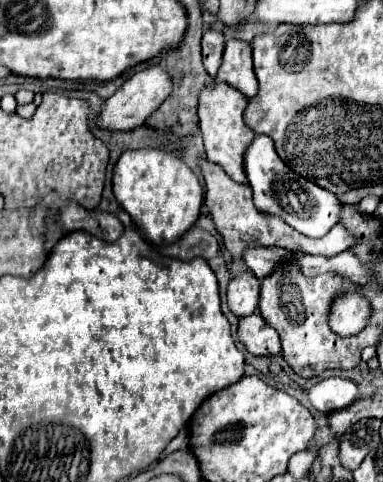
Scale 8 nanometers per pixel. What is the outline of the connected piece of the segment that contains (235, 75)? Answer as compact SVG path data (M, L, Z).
M228 39L222 55L222 65L218 69L218 79L230 83L248 99L256 95L258 81L252 69L252 47L242 39Z

